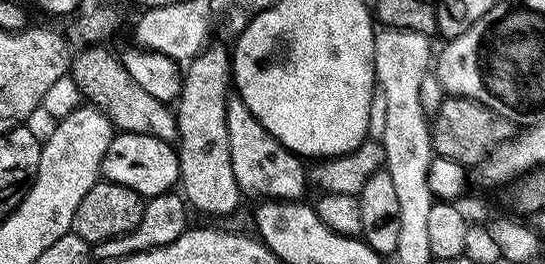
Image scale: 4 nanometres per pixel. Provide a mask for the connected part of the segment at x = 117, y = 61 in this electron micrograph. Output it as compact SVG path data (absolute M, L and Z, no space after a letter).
M83 46L74 53L69 75L84 101L100 108L119 132L145 134L168 142L178 141L176 113L168 105L153 98L153 94L148 94L140 84L133 82L122 59L103 47L107 46Z

